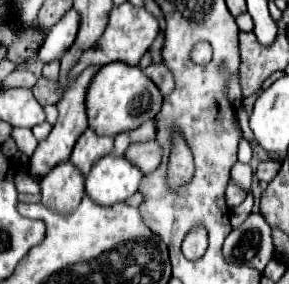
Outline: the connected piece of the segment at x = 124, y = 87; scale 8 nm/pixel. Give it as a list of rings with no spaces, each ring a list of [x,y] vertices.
[[[111,62],[103,66],[95,80],[91,82],[91,88],[87,90],[87,118],[89,126],[99,136],[117,136],[119,132],[131,132],[139,128],[143,122],[155,118],[161,110],[163,94],[155,86],[151,78],[147,78],[139,66],[129,66],[123,62]]]

